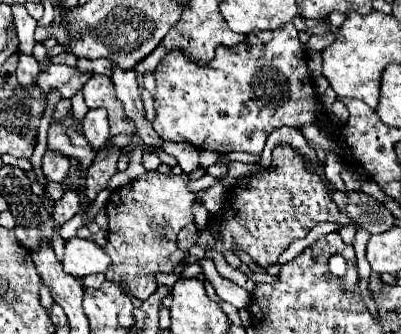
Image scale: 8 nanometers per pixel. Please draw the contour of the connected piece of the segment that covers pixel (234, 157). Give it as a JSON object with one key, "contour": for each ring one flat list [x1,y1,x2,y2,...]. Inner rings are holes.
{"contour":[[231,152,227,155,220,155,219,160,227,159,228,162,239,161,243,163,257,163,260,159,260,155,253,155,243,152]]}

